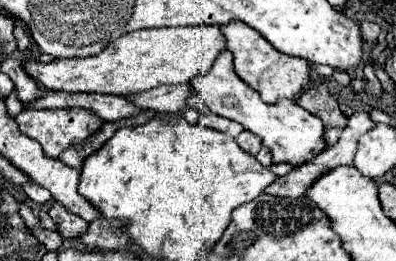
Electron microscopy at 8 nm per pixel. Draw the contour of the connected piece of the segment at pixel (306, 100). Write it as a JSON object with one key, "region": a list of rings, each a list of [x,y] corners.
{"region":[[[322,84],[322,86],[314,86],[314,88],[308,88],[298,100],[296,104],[300,104],[304,110],[310,110],[314,116],[318,116],[322,122],[324,122],[324,128],[326,128],[326,142],[332,146],[342,130],[346,128],[348,124],[348,118],[340,112],[338,108],[338,100],[328,92],[328,88]]]}

